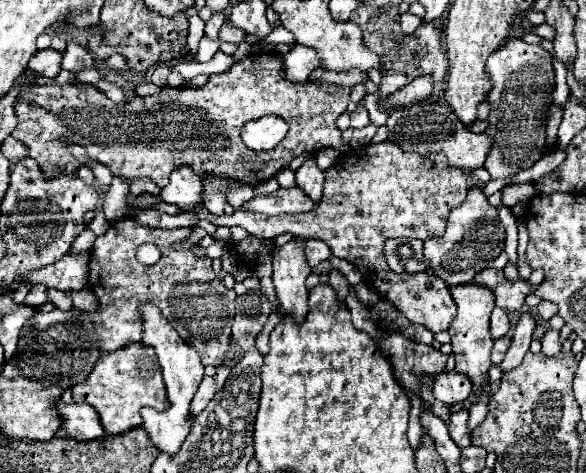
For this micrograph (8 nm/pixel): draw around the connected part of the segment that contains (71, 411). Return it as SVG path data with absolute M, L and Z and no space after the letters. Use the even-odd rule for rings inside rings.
M58 399L54 411L56 411L56 415L60 415L62 429L66 431L66 435L76 441L102 439L106 435L96 411L88 405L64 403Z

